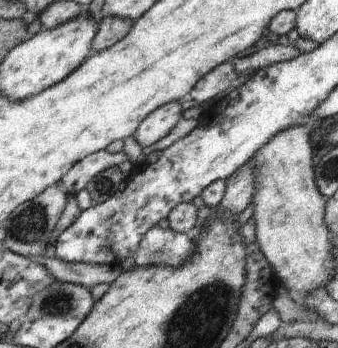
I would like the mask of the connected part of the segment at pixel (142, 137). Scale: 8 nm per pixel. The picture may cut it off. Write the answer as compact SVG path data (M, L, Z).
M182 100L164 105L145 118L134 135L141 147L155 145L157 141L161 141L163 137L169 135L169 131L175 127L175 123L181 118L182 112L179 102Z

